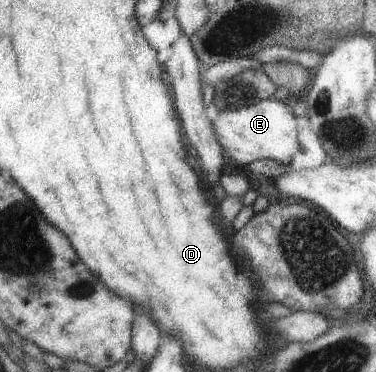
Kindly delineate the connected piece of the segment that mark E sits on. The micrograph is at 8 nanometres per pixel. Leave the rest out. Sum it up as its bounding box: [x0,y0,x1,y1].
[210,98,299,167]

